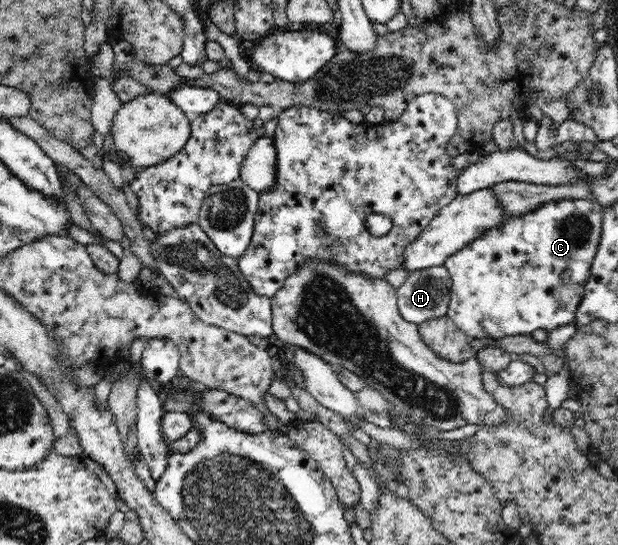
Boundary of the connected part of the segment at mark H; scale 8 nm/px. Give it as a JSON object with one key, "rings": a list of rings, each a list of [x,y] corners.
{"rings":[[[444,265],[410,272],[405,282],[397,288],[400,317],[408,320],[408,323],[420,325],[427,320],[447,316],[452,296],[452,285],[451,276]]]}

